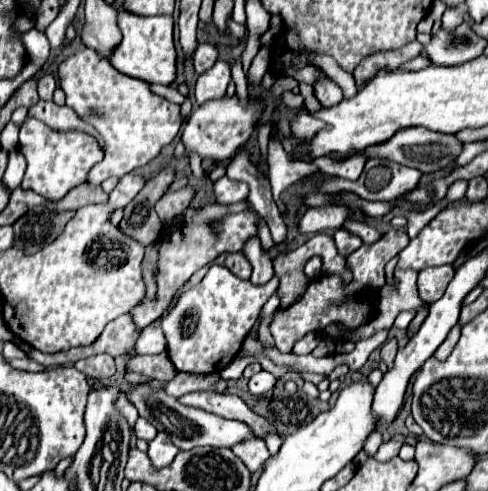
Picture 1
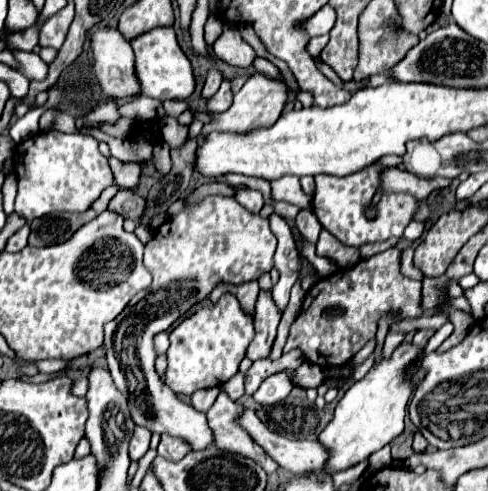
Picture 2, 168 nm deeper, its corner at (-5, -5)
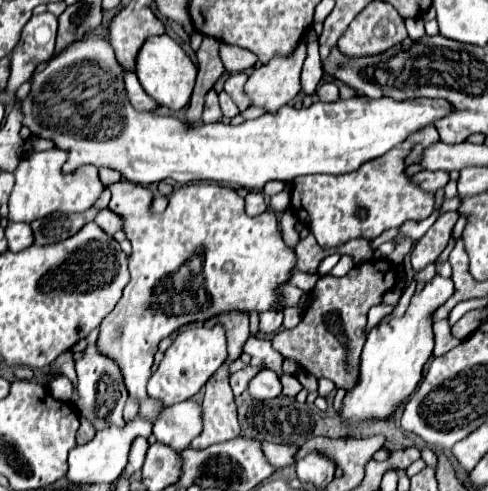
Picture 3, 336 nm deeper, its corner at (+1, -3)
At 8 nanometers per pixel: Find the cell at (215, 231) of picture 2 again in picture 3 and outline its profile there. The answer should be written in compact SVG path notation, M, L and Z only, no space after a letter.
M120 180L108 186L108 190L112 192L108 210L122 218L122 230L132 244L132 254L128 256L130 282L126 284L116 308L100 324L98 350L120 364L130 396L140 402L140 416L154 422L164 408L146 394L146 384L160 340L172 336L186 324L202 324L224 312L262 314L266 310L284 310L276 290L290 280L296 266L296 254L282 240L274 212L268 210L254 218L248 216L244 212L244 198L240 198L232 186L212 182L180 186L170 196L170 204L162 214L154 214L150 210L152 192L142 184Z

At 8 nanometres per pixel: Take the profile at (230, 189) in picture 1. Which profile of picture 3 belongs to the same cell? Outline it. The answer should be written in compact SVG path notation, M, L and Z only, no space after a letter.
M250 192L246 196L246 212L250 216L256 216L256 214L262 214L264 210L268 210L268 202L264 198L262 192Z

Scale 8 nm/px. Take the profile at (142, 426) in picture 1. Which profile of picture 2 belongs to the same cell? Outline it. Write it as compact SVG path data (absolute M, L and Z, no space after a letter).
M136 426L134 436L130 440L130 460L140 460L148 452L150 444L150 430Z

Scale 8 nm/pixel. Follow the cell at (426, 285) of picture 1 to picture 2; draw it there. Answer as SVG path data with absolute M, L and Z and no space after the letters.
M394 246L352 268L320 278L304 296L302 312L290 328L284 352L300 348L312 364L344 366L366 342L376 338L380 318L390 312L398 312L400 318L418 318L422 314L422 284L400 274L400 258L402 250Z

